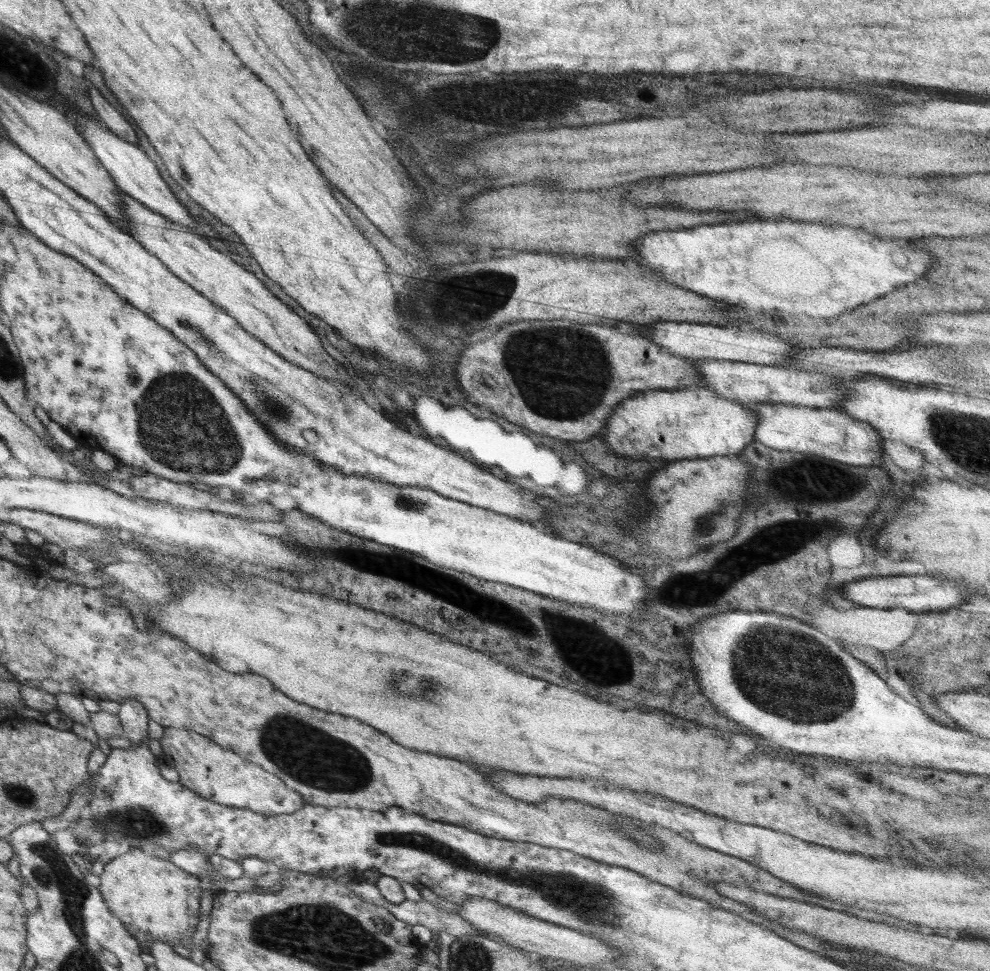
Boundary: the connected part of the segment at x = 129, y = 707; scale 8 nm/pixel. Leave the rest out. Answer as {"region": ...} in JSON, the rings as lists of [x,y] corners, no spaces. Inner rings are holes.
{"region":[[[128,698],[120,703],[118,716],[122,723],[125,737],[130,742],[142,743],[148,737],[148,720],[149,716],[146,707],[140,701],[134,698]]]}

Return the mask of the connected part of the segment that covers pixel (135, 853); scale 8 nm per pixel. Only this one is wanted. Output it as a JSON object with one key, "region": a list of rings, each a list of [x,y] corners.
{"region":[[[132,846],[121,851],[120,855],[104,865],[104,872],[100,874],[100,889],[109,905],[110,913],[125,924],[132,937],[141,945],[149,949],[153,940],[160,940],[172,947],[180,946],[191,950],[193,935],[200,917],[200,901],[205,882],[196,875],[178,868],[172,862],[156,857],[151,851]]]}

